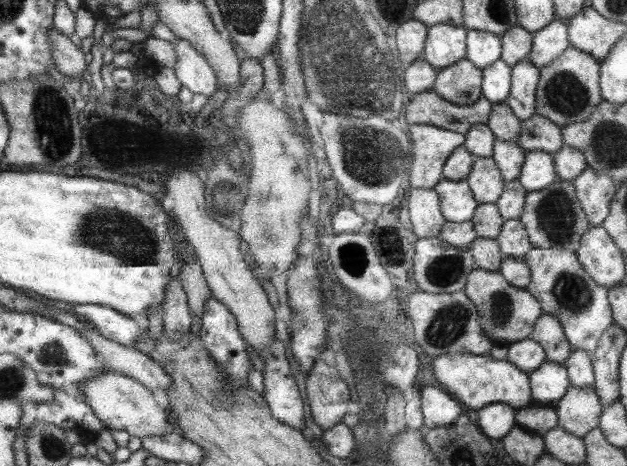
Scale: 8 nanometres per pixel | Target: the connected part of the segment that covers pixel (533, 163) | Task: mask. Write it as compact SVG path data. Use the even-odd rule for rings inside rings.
M529 151L525 156L520 181L528 193L541 191L558 181L553 155L542 151Z

